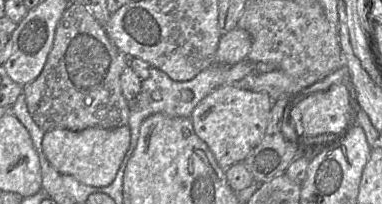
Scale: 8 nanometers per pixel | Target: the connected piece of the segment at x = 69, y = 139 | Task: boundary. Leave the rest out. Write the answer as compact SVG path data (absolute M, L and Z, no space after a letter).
M125 125L84 130L52 129L45 132L41 146L49 163L62 175L70 175L89 186L105 187L114 181L130 142L130 128Z

